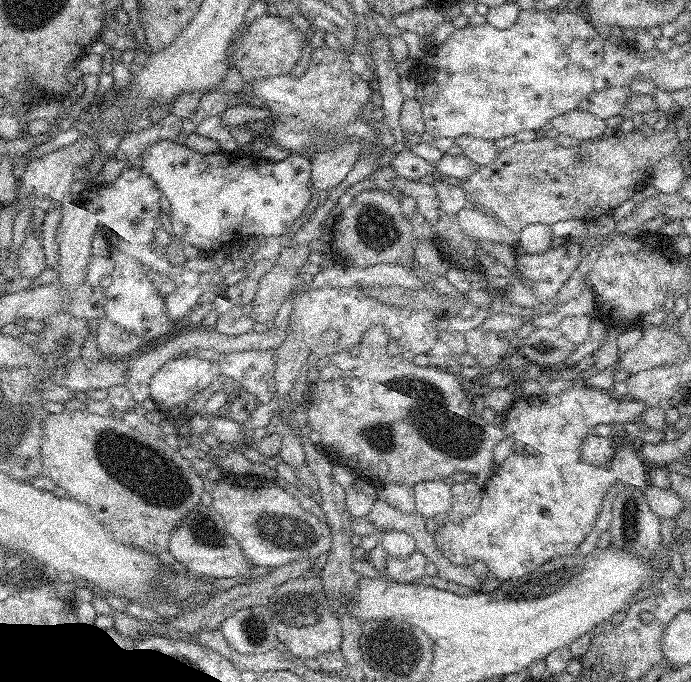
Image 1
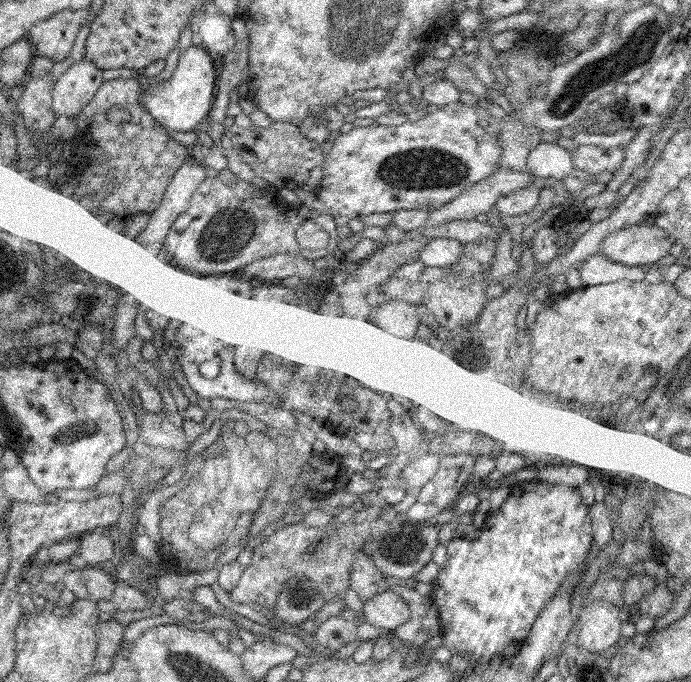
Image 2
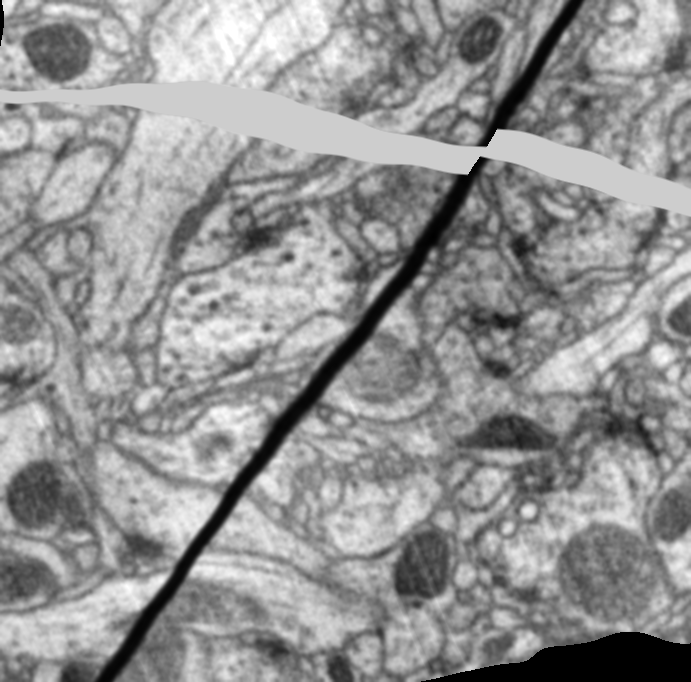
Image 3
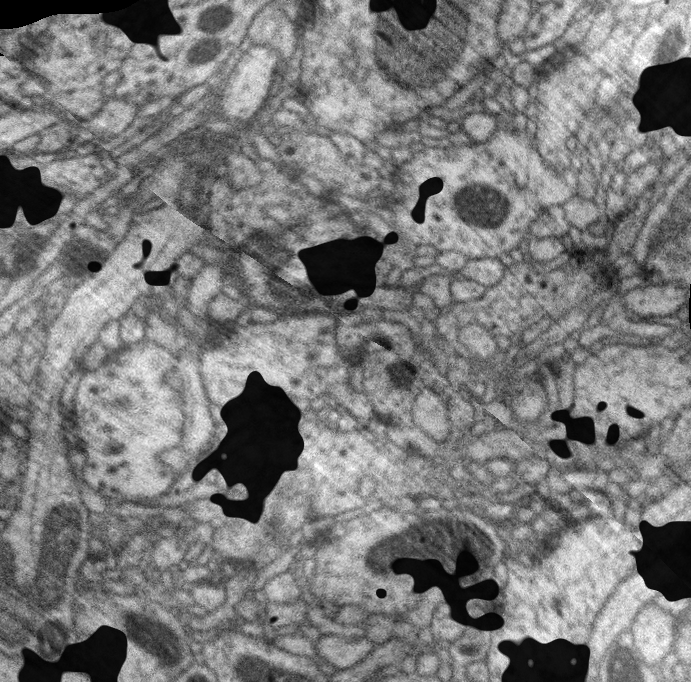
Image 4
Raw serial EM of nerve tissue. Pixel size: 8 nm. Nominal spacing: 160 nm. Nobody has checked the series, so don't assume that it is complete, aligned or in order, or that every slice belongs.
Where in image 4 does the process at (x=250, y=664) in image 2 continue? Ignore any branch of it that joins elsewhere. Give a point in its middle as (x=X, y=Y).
(x=344, y=652)

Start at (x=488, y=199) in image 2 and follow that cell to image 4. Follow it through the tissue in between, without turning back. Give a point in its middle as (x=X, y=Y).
(x=553, y=222)

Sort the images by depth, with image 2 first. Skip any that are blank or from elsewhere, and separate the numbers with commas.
2, 4, 1, 3

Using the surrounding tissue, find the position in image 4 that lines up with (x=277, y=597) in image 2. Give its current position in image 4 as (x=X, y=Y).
(x=341, y=597)

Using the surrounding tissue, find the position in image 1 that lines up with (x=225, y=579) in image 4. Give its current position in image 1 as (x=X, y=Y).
(x=230, y=418)

